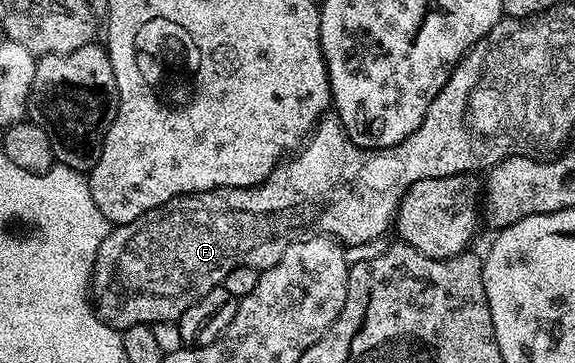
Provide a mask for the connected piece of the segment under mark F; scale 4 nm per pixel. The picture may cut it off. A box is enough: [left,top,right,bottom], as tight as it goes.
[91,86,505,332]

